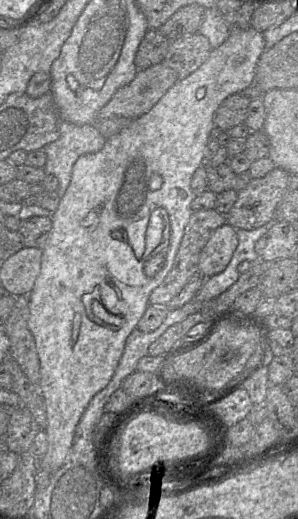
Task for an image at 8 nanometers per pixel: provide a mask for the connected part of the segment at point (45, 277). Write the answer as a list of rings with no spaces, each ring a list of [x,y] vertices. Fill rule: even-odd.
[[[251,26],[247,29],[232,28],[229,37],[219,47],[211,50],[207,60],[193,73],[183,79],[179,79],[173,86],[171,86],[160,100],[150,109],[150,111],[133,119],[129,125],[123,128],[119,133],[106,139],[106,142],[100,151],[81,155],[75,162],[72,169],[70,184],[65,194],[61,197],[57,210],[52,214],[52,229],[44,248],[42,249],[41,271],[31,293],[28,295],[30,309],[28,326],[34,337],[36,350],[40,360],[40,382],[38,384],[38,388],[45,404],[45,432],[48,437],[47,451],[41,459],[38,459],[38,472],[36,474],[37,489],[45,489],[50,482],[51,476],[64,464],[64,461],[72,447],[74,432],[82,414],[91,399],[98,392],[104,389],[112,379],[123,355],[128,336],[137,328],[139,321],[150,305],[149,298],[152,291],[162,283],[172,268],[184,234],[184,228],[192,214],[191,202],[195,195],[191,190],[191,179],[196,169],[204,164],[205,147],[209,140],[210,131],[214,127],[214,112],[224,99],[232,94],[241,93],[255,81],[256,65],[264,50],[265,40],[263,32],[259,32]],[[156,208],[163,208],[168,213],[170,220],[170,239],[164,268],[156,276],[148,277],[144,272],[145,262],[147,261],[142,261],[141,259],[145,251],[145,235],[150,215]],[[118,229],[126,229],[128,233],[128,243],[119,241],[117,238],[112,237],[112,233]],[[97,286],[100,286],[101,301],[93,301],[90,309],[94,316],[103,321],[103,325],[99,325],[89,318],[83,304],[83,296],[85,294],[92,293]]]

